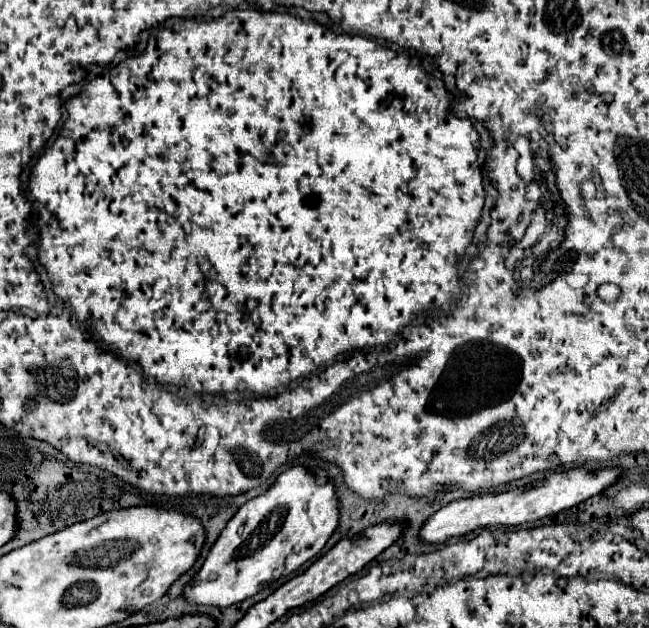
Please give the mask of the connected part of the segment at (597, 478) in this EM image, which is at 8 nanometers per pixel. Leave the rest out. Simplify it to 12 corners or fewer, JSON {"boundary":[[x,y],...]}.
{"boundary":[[618,469],[554,473],[528,491],[476,495],[436,511],[430,545],[482,527],[522,525],[570,509]]}

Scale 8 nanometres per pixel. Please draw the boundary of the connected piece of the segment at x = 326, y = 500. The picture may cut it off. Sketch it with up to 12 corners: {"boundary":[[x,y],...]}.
{"boundary":[[290,467],[228,521],[182,597],[220,609],[310,561],[334,485]]}

